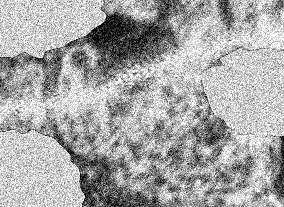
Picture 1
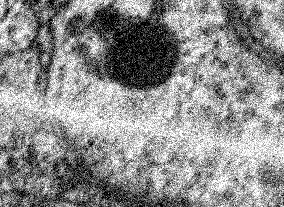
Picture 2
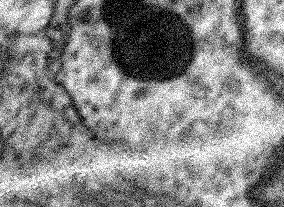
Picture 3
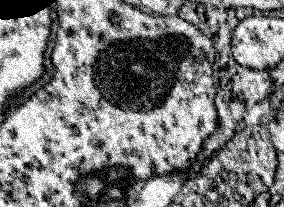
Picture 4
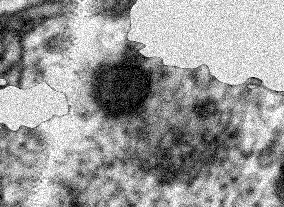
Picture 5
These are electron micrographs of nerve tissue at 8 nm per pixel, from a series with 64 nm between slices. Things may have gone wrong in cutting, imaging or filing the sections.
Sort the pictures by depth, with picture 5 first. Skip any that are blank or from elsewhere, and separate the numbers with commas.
5, 2, 1, 3, 4

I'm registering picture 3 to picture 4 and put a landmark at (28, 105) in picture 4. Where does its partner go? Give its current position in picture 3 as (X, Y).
(252, 87)

